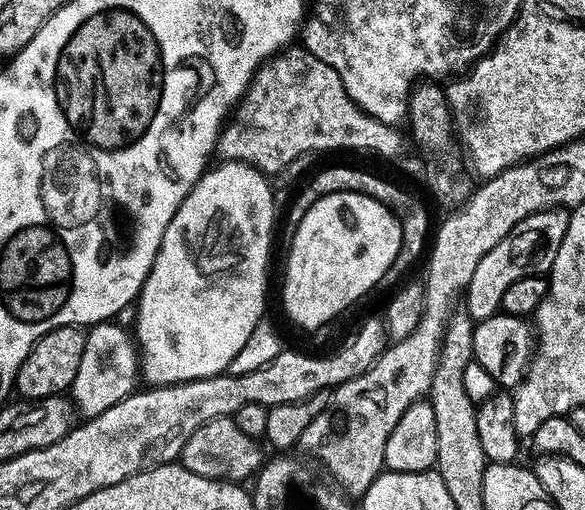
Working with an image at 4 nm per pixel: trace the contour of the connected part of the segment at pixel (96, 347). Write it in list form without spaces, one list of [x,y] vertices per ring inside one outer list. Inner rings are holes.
[[[101,324],[91,327],[86,344],[86,356],[82,356],[82,368],[78,372],[78,380],[74,380],[70,391],[77,411],[88,420],[102,416],[102,412],[114,408],[114,404],[118,404],[137,393],[138,385],[136,386],[136,381],[139,383],[142,378],[142,358],[138,353],[137,343],[129,331],[127,334],[122,327],[116,325]]]

